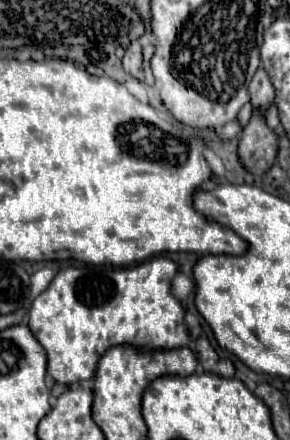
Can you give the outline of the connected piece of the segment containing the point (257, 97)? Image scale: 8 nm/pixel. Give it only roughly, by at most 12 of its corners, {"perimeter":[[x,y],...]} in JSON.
{"perimeter":[[262,68],[248,86],[254,110],[266,112],[274,88]]}

